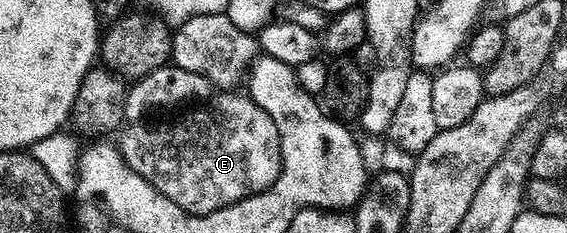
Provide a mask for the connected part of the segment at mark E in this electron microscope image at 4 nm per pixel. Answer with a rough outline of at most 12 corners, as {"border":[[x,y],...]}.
{"border":[[222,91],[117,134],[126,166],[208,215],[282,170],[276,123]]}

